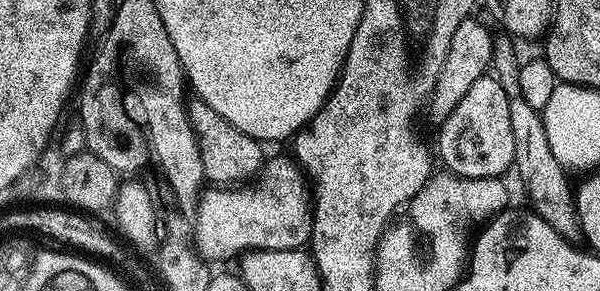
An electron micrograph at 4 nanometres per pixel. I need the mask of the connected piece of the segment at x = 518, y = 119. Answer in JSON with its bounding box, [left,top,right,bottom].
[492,34,583,242]

